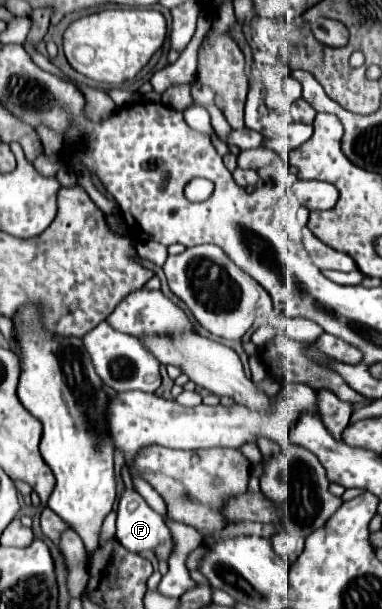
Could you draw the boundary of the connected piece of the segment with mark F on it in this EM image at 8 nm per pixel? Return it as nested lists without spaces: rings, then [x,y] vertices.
[[[124,491],[118,501],[116,539],[132,553],[156,551],[158,545],[172,539],[162,515],[148,507],[136,491]]]

